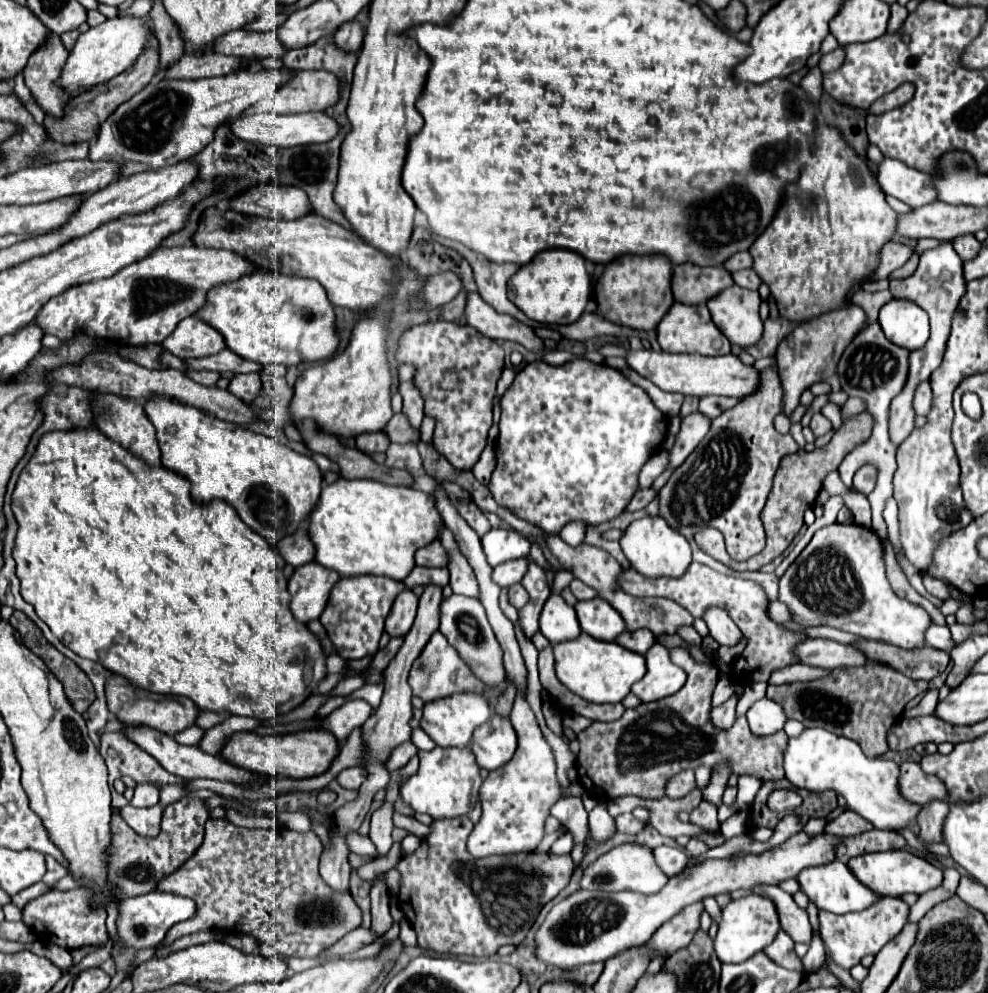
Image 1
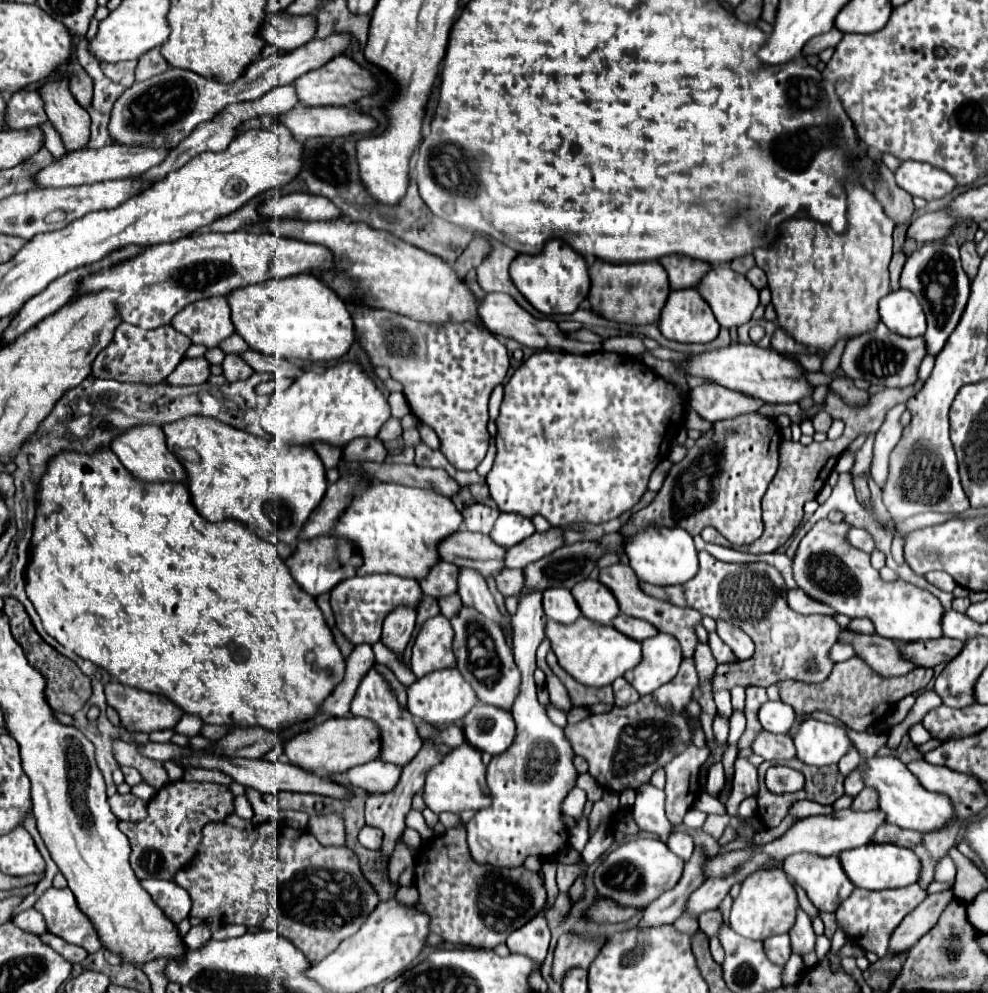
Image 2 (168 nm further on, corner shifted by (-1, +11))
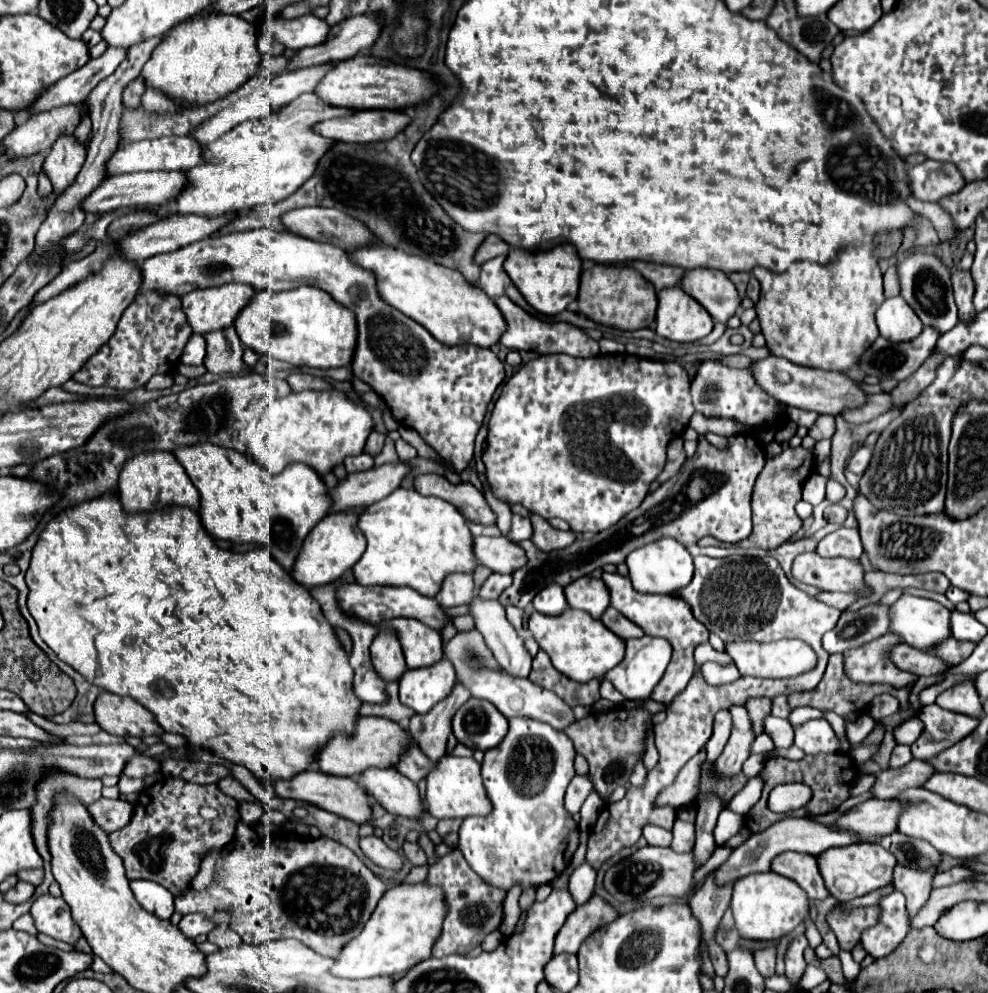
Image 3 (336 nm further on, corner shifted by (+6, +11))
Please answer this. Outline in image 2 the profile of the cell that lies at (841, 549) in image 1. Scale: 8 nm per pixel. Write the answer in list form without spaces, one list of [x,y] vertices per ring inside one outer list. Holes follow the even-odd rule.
[[[819,521],[801,539],[797,555],[793,559],[797,585],[817,601],[833,605],[833,609],[839,613],[845,613],[849,617],[869,617],[881,637],[889,637],[899,643],[941,637],[941,619],[945,613],[941,601],[933,593],[905,583],[903,579],[895,583],[883,581],[879,577],[879,571],[871,567],[869,553],[863,553],[845,541],[847,529],[849,525],[845,523]]]

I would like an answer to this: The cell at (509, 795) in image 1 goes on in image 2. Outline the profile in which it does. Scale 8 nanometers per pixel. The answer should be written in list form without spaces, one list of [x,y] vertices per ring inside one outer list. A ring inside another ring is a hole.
[[[533,591],[519,599],[519,609],[511,617],[513,623],[513,653],[515,663],[523,675],[521,693],[513,705],[513,719],[517,735],[513,745],[491,759],[487,767],[487,785],[493,803],[465,825],[471,857],[479,865],[493,867],[519,867],[529,855],[543,861],[555,859],[569,847],[569,833],[563,823],[561,803],[575,787],[579,777],[573,765],[573,747],[563,735],[563,729],[553,725],[545,707],[537,701],[535,693],[535,651],[545,639],[545,613],[541,607],[541,591]]]

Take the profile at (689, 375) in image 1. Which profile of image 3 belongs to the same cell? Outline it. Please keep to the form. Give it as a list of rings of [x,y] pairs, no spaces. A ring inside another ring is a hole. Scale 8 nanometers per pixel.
[[[770,355],[766,359],[752,361],[748,369],[752,371],[756,383],[764,389],[764,393],[768,393],[772,399],[776,399],[778,403],[784,403],[788,407],[808,409],[808,411],[816,411],[816,413],[828,413],[828,415],[836,417],[846,407],[862,405],[864,397],[866,397],[856,381],[848,379],[846,375],[842,375],[838,371],[822,371],[822,369],[814,369],[814,367],[802,367],[802,365],[794,365],[788,359],[774,357],[774,355]]]

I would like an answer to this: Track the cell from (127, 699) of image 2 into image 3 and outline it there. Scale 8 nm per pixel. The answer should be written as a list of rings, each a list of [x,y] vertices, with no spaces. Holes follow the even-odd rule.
[[[100,693],[94,703],[94,715],[98,725],[112,735],[162,735],[164,731],[156,721],[152,721],[152,713],[148,713],[138,701],[132,697],[116,697],[114,693]]]

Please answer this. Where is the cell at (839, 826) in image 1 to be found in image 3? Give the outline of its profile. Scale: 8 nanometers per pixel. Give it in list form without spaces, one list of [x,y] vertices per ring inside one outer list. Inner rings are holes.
[[[912,759],[904,767],[880,771],[876,775],[876,783],[870,787],[870,793],[874,799],[892,799],[908,787],[922,787],[930,773],[934,773],[930,763]]]

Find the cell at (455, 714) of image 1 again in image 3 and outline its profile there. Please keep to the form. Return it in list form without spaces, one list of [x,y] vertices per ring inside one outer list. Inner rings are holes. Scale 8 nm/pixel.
[[[442,659],[432,667],[408,669],[400,677],[400,703],[414,709],[414,713],[428,713],[440,703],[456,685],[456,673],[450,661]]]

